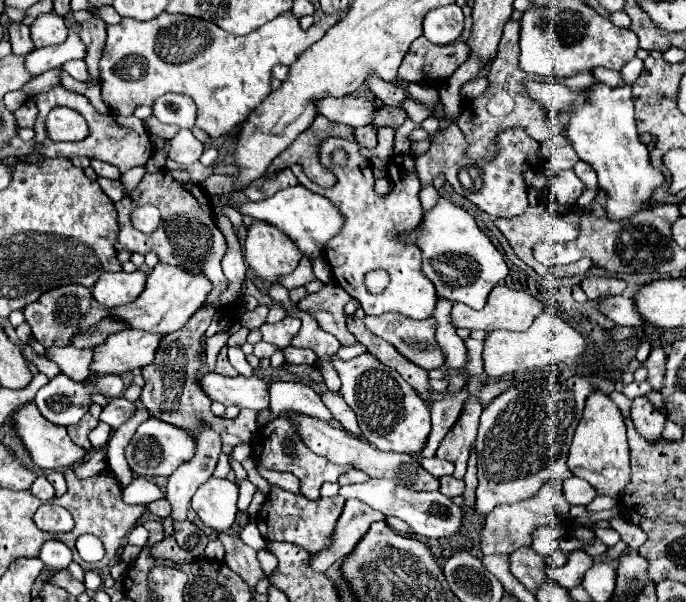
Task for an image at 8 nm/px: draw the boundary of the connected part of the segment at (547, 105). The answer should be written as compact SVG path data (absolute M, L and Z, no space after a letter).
M634 58L626 68L622 68L622 86L608 86L608 84L594 84L582 96L576 90L570 90L558 82L536 82L524 80L524 88L528 96L538 102L546 110L546 126L558 128L560 116L570 114L568 122L564 124L566 136L572 140L576 154L580 160L588 162L598 174L598 186L608 192L608 218L610 220L624 220L646 206L646 200L652 196L654 188L664 182L664 176L650 166L648 150L640 142L636 132L634 120L634 104L632 104L632 84L642 72L642 60Z

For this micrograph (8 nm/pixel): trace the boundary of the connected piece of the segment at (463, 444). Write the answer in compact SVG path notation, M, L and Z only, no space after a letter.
M470 396L468 400L470 404L466 404L458 424L454 424L454 428L448 432L448 436L442 440L442 444L436 450L436 456L442 460L448 460L456 466L454 470L454 478L462 478L466 472L466 464L468 464L468 454L470 448L476 440L476 428L478 428L478 418L482 412L482 406L478 402L476 396Z

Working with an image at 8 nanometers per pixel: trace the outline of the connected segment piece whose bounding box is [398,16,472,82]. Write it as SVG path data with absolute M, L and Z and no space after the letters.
M466 16L462 36L450 46L430 44L424 36L416 38L410 44L410 50L406 52L398 74L408 82L438 82L450 78L454 70L460 64L464 64L470 54L470 48L466 44L470 28L472 17Z

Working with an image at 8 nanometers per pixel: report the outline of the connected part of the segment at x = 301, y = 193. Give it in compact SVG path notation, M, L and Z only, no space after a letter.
M294 186L294 188L286 188L276 192L274 196L266 198L266 200L258 200L258 202L248 202L248 204L240 204L238 210L246 216L252 216L256 220L262 220L266 224L272 224L274 228L278 228L280 232L284 232L298 248L304 256L312 258L314 264L314 274L318 280L330 284L330 268L324 260L324 248L326 242L338 234L338 230L342 228L342 214L334 208L334 204L330 200L326 200L324 196L318 196L310 190L306 190L304 186Z

